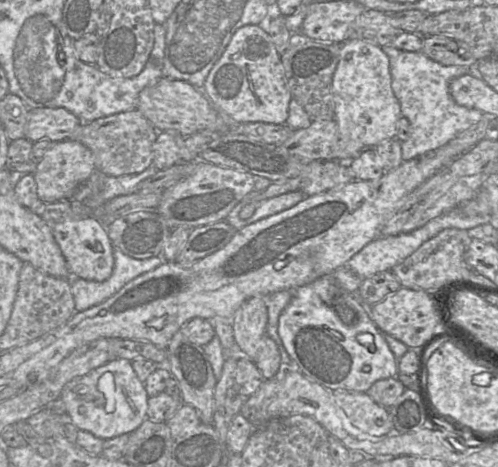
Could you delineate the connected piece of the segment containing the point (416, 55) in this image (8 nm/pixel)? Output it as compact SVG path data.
M392 45L381 47L389 57L392 89L400 102L402 116L406 117L411 125L409 138L401 142L403 161L446 145L459 132L482 118L481 111L458 105L450 94L450 81L473 73L474 67L443 65L422 51L406 51Z

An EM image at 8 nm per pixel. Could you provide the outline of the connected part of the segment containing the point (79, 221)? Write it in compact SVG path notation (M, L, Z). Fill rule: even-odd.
M84 216L50 223L53 236L65 257L71 277L104 281L114 270L113 244L105 225L96 217Z

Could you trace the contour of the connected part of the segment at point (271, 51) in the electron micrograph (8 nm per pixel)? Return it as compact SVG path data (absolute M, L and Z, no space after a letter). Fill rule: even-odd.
M256 24L245 25L236 30L222 56L209 72L202 91L211 104L230 116L235 124L285 124L292 99L281 54L269 33Z

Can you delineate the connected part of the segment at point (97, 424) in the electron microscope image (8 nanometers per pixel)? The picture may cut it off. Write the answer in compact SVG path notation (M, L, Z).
M116 358L67 383L57 402L79 430L106 440L136 430L147 419L148 398L131 361Z

